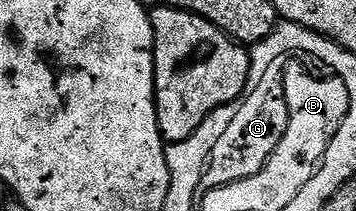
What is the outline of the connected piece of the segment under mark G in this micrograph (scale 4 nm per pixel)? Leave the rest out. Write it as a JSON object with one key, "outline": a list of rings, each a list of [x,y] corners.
{"outline":[[[290,51],[278,55],[269,68],[266,68],[262,76],[255,81],[240,100],[235,121],[227,125],[227,133],[219,137],[212,150],[209,162],[206,164],[201,181],[197,185],[197,195],[207,194],[211,189],[225,187],[235,180],[245,180],[260,171],[271,153],[283,141],[283,133],[287,133],[287,121],[289,110],[287,109],[287,97],[285,96],[285,67],[294,58]]]}

